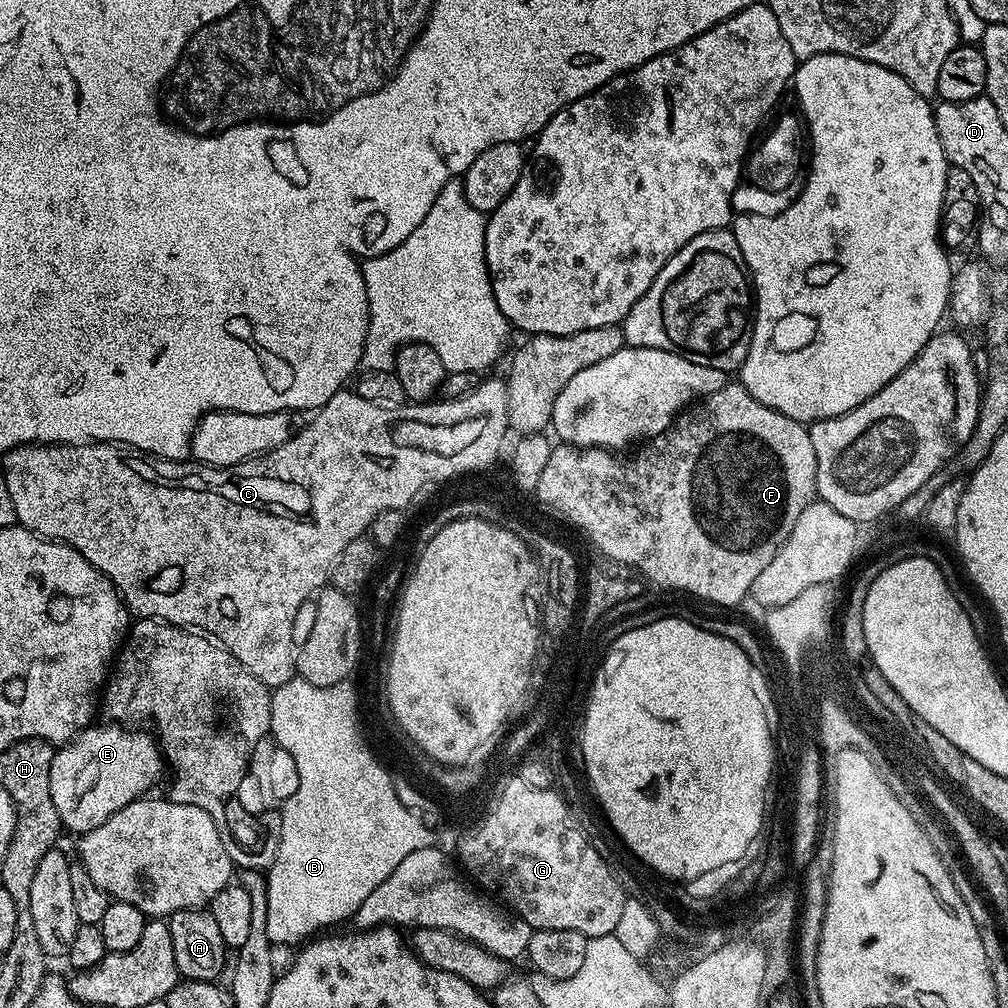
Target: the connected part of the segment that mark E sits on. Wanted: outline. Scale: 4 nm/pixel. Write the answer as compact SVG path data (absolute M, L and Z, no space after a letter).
M116 722L103 723L104 724L100 725L97 723L95 726L83 728L81 732L77 732L67 744L59 745L59 747L56 748L54 758L50 762L50 798L54 802L54 806L58 806L58 818L60 819L61 825L63 825L67 831L69 828L70 831L76 832L75 834L83 834L90 830L94 830L98 826L102 826L106 822L106 818L113 816L119 808L126 806L130 802L141 799L145 794L151 793L148 791L159 782L160 775L162 775L163 772L165 775L166 772L166 761L161 753L160 745L151 735L148 735L148 737L143 736L140 732L131 732L131 730L128 729L131 727L121 726Z

